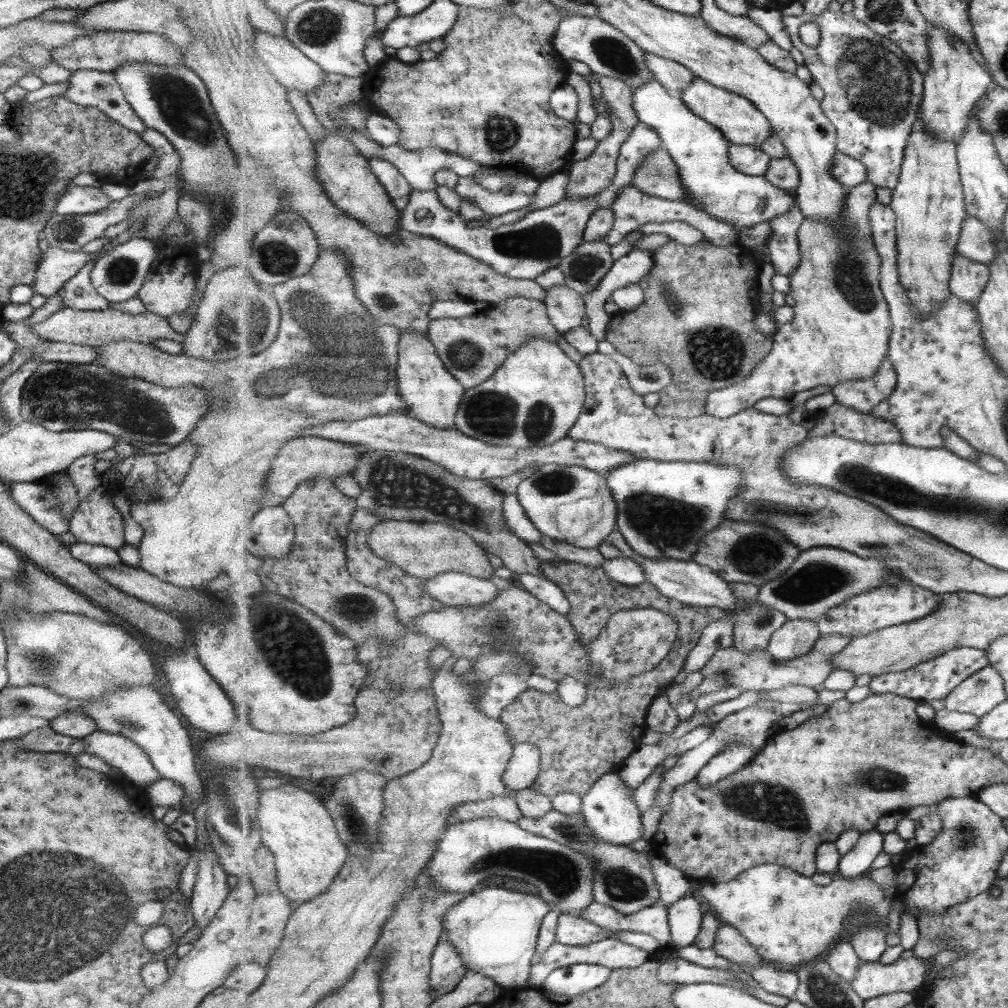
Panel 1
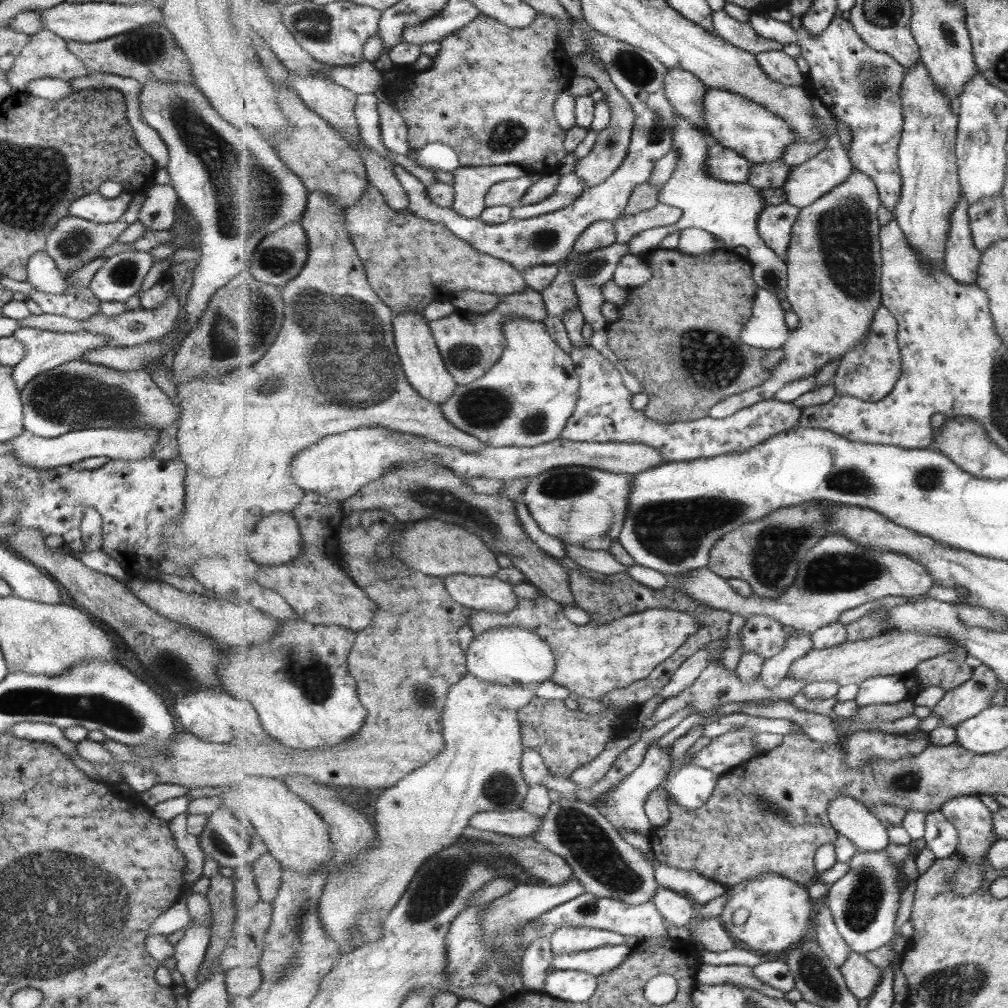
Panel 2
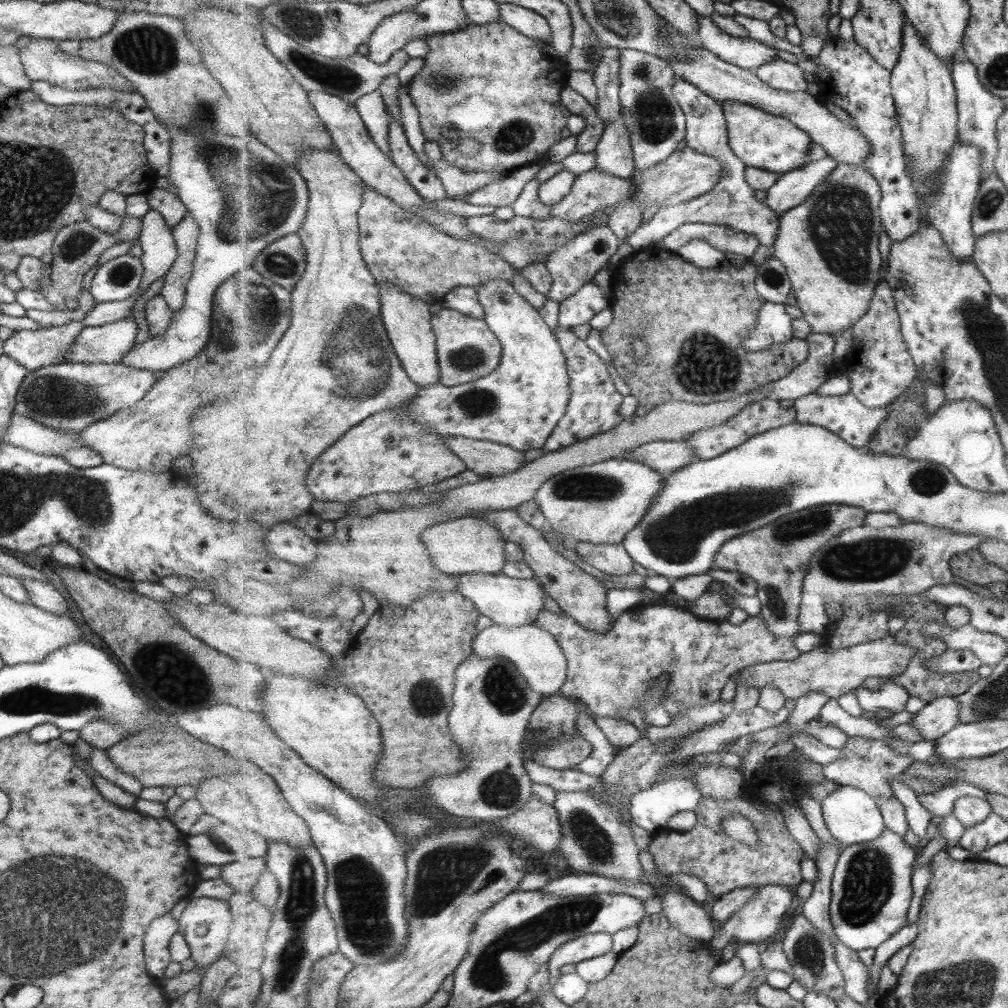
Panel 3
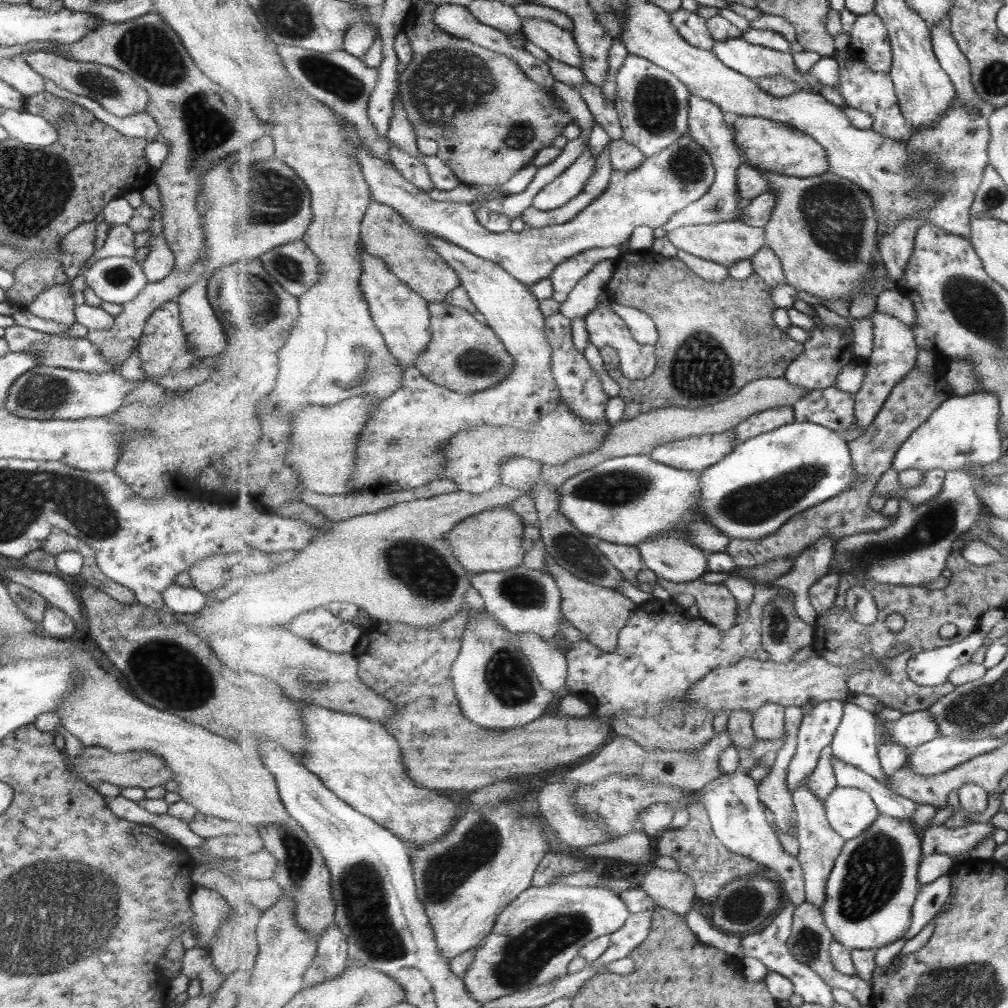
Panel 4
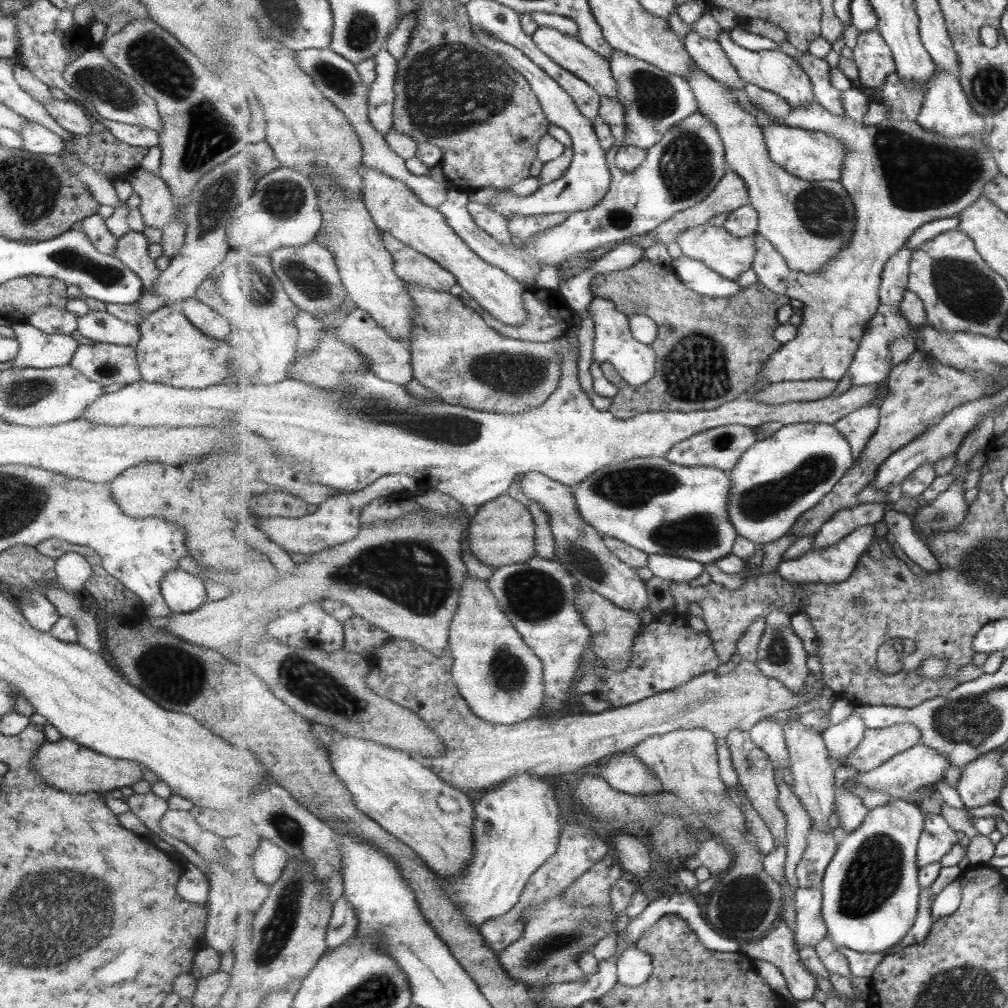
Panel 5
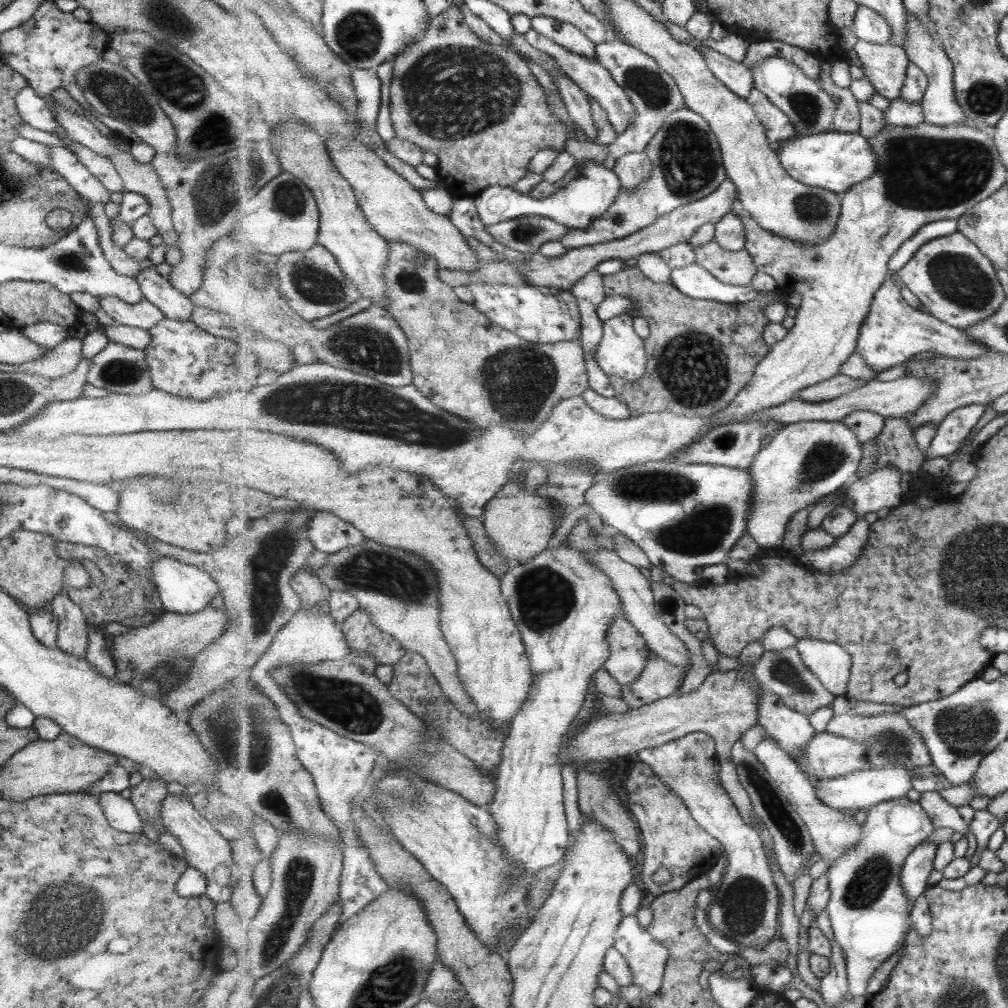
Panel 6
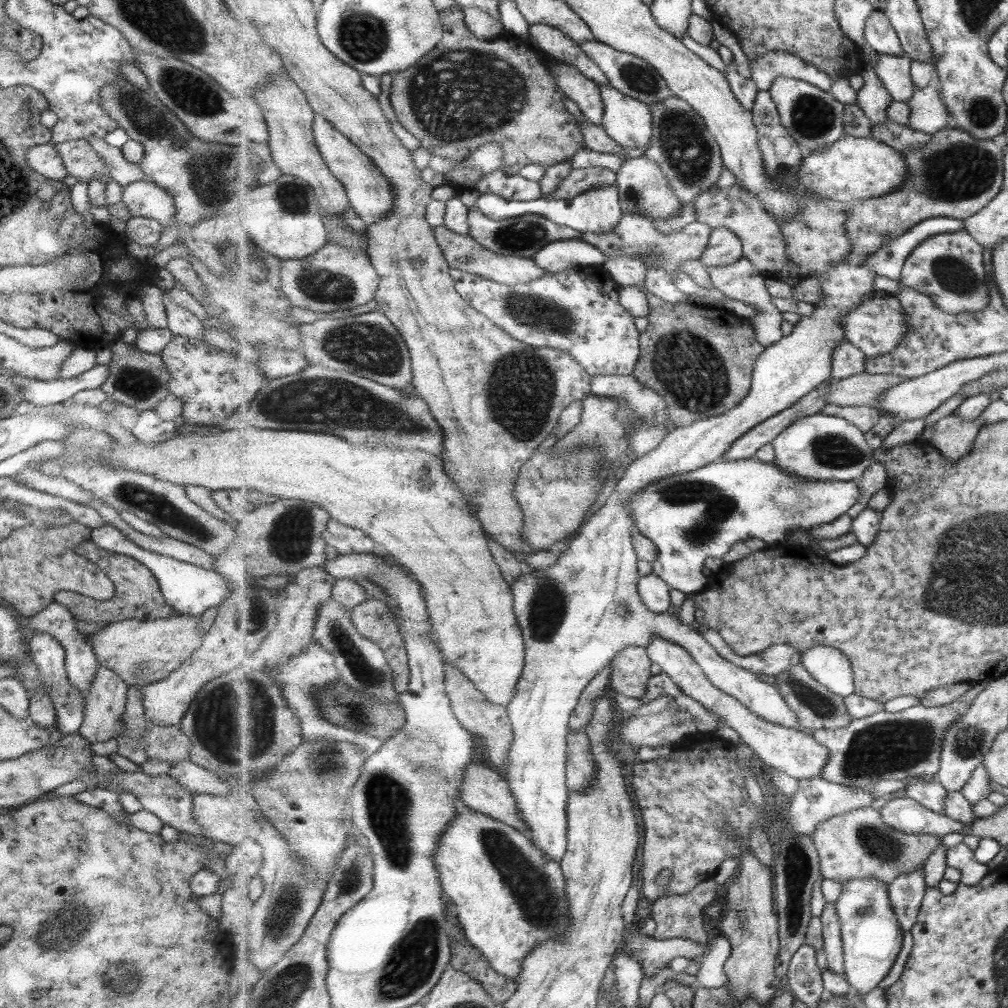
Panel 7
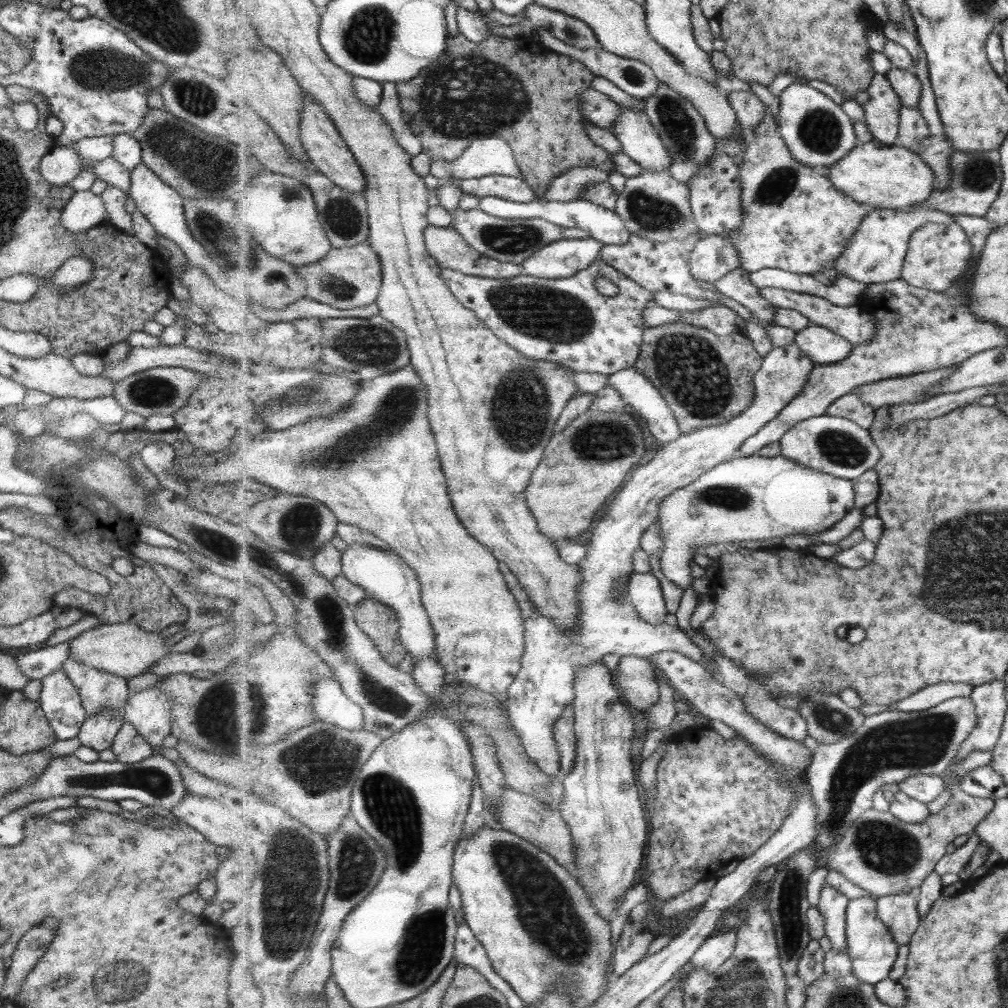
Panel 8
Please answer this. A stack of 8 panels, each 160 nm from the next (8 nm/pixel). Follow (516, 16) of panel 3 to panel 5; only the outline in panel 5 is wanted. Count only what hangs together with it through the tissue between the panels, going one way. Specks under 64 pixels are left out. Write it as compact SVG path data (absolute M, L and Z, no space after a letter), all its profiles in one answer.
M540 26L532 37L537 46L545 51L545 54L548 54L559 66L564 66L579 78L585 79L585 82L596 88L602 97L618 97L617 79L613 76L610 62L602 54L593 50L592 47L581 42L578 37L563 34L552 26Z

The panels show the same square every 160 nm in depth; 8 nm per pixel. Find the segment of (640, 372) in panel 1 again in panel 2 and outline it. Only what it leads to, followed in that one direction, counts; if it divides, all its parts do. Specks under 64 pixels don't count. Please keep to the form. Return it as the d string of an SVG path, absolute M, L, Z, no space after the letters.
M614 242L611 246L604 246L591 252L584 252L579 254L578 252L571 252L565 260L569 272L573 275L575 288L578 294L580 303L578 306L585 315L586 322L592 327L594 333L590 338L590 346L595 350L600 351L624 376L625 386L629 388L634 394L643 393L645 387L643 383L633 373L629 372L627 368L621 363L621 360L611 351L608 344L608 326L610 322L602 315L602 304L606 301L604 294L602 293L602 286L612 280L616 273L616 268L619 266L623 256L629 254L629 243L621 244Z

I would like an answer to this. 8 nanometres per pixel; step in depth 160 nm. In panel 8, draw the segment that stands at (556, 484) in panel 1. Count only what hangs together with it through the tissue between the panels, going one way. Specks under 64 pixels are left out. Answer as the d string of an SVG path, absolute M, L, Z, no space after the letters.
M737 455L701 475L693 484L676 490L661 503L660 520L657 524L666 544L662 553L662 569L671 582L685 590L693 584L691 548L695 546L700 546L702 550L705 546L719 545L722 542L771 540L793 534L814 535L841 522L855 507L856 492L852 480L812 470L783 455L773 458Z

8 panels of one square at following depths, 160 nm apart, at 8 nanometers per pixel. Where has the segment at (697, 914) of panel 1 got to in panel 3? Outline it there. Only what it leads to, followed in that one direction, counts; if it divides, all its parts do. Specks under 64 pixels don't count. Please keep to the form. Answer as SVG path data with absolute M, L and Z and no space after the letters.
M575 872L572 875L547 883L545 887L537 892L558 897L589 896L590 894L601 893L628 894L641 899L652 899L655 897L662 902L662 893L659 890L655 890L648 883L639 882L639 884L633 884L631 880L613 880L613 878L607 878L607 876Z

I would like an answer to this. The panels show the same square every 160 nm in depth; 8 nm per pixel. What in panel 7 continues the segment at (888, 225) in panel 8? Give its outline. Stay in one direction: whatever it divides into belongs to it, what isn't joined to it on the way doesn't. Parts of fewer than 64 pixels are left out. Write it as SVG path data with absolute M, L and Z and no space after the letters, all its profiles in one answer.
M933 217L921 221L907 233L894 238L888 245L868 258L868 265L878 274L900 280L904 264L911 253L928 238L943 233L954 233L964 229L964 221L949 217Z

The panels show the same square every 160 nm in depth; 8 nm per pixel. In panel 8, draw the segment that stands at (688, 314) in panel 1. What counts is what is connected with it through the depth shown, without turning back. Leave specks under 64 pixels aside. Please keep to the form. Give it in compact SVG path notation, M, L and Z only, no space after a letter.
M672 322L647 327L644 346L635 369L643 373L661 392L685 434L706 426L719 426L743 414L756 398L754 376L764 356L745 333L719 336L705 328Z

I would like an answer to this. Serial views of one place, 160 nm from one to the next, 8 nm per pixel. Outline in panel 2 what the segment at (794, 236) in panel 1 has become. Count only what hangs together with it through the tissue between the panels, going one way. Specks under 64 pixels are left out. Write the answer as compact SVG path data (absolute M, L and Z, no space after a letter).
M787 202L767 205L760 214L760 235L766 245L785 259L793 235L793 227L801 208Z

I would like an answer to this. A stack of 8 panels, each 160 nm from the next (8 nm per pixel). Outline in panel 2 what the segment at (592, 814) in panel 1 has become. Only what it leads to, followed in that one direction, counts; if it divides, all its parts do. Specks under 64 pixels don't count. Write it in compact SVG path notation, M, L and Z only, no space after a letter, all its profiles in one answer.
M656 738L652 742L642 765L637 770L626 776L621 784L614 786L598 798L598 804L595 807L601 811L601 814L609 822L612 822L613 828L617 829L617 832L623 832L623 829L631 829L633 832L639 832L639 834L647 836L651 832L651 828L654 827L650 822L649 816L646 814L645 804L648 796L666 779L666 774L674 765L673 755L668 755L658 745L658 740L659 738Z

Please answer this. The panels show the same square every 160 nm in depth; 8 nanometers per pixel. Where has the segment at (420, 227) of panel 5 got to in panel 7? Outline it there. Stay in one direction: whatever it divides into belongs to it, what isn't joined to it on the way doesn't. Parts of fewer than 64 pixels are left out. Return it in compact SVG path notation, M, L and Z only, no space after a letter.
M316 113L316 120L313 123L316 132L316 143L324 155L332 173L344 183L348 190L350 204L357 211L357 214L364 219L367 226L384 221L393 209L396 209L396 194L392 182L381 172L379 166L364 153L359 146L347 138L339 130L333 127L323 115Z

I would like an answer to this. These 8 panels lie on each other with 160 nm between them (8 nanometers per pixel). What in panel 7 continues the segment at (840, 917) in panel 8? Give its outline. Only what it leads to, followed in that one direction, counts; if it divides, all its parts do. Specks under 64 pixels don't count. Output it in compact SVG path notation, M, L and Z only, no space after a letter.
M828 902L821 917L824 924L824 950L828 956L828 966L836 973L843 974L846 972L845 956L836 904Z

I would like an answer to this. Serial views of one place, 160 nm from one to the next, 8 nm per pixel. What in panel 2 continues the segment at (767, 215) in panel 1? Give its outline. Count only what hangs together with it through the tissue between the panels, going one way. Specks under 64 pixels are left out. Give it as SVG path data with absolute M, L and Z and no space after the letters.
M676 112L674 148L678 152L675 171L662 186L658 202L670 204L683 210L681 220L671 226L657 227L654 231L639 233L629 243L629 252L635 255L646 255L659 249L664 238L672 232L680 232L685 228L703 228L724 243L723 248L735 250L738 246L749 249L749 260L754 268L752 277L756 285L771 292L782 292L788 289L788 263L773 249L769 248L760 235L760 214L769 205L761 196L761 188L751 183L721 182L708 173L708 158L713 143L709 143L705 133L697 129L688 118Z

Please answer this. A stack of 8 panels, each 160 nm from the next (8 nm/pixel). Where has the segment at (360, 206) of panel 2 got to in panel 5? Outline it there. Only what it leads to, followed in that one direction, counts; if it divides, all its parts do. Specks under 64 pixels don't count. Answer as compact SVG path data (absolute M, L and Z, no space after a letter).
M378 229L381 230L387 250L395 259L396 273L405 282L443 292L449 292L452 286L458 283L456 275L441 266L436 259L421 254L421 251L415 250L408 243L401 242L399 238L389 234L387 230Z

